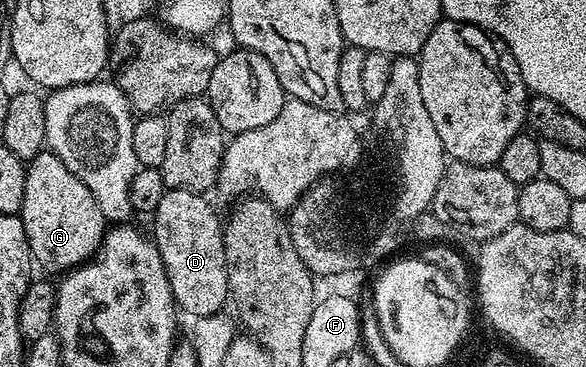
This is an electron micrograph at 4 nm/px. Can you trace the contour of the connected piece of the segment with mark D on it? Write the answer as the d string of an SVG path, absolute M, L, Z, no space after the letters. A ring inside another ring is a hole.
M167 188L152 214L152 240L167 271L172 296L194 319L221 312L230 297L222 221L207 199L201 192Z

